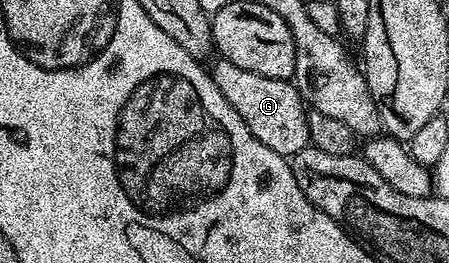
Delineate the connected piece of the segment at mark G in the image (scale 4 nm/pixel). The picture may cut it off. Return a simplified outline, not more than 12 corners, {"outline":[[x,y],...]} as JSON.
{"outline":[[219,58],[210,73],[261,146],[290,158],[311,144],[291,80]]}

